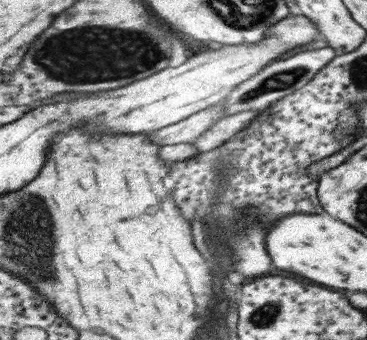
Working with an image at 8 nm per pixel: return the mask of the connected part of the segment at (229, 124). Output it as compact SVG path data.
M249 110L233 116L225 116L217 124L211 126L209 130L201 134L198 139L192 142L198 153L209 152L223 146L227 141L234 138L237 133L245 130L245 127L251 126L259 112Z

